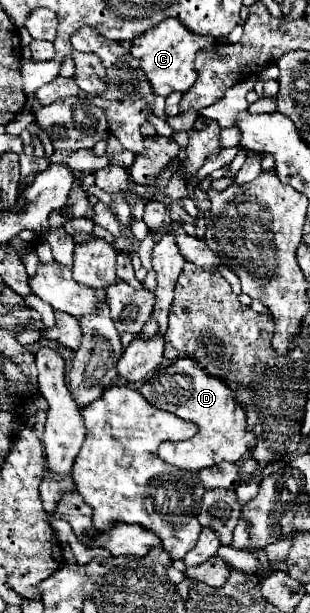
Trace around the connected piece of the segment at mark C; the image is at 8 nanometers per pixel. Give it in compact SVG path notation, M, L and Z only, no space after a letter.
M164 19L160 21L156 27L148 29L144 35L136 37L132 41L130 53L132 57L140 59L140 69L144 71L146 79L150 81L150 87L156 95L168 97L172 91L188 91L194 81L196 81L196 73L194 73L194 57L200 49L210 47L214 43L212 37L204 37L204 35L196 35L190 33L188 29L184 29L184 25L178 25L178 21L174 19Z

